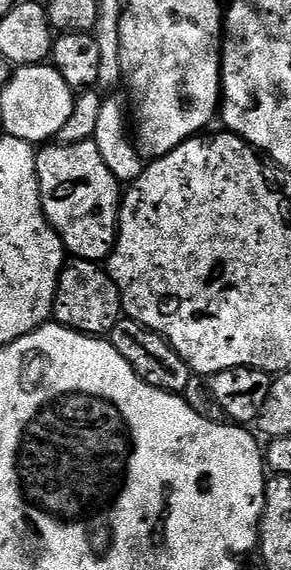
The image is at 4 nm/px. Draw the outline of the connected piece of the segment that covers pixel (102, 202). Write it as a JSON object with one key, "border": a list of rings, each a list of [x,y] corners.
{"border":[[[94,139],[72,144],[48,143],[38,149],[35,161],[43,213],[55,227],[64,249],[77,260],[106,261],[115,249],[121,185],[105,166]]]}

